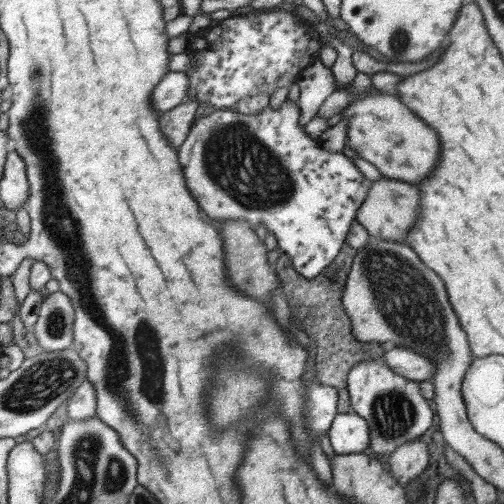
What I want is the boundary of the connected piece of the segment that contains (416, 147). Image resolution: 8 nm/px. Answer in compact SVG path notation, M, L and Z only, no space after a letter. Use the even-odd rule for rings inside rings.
M373 88L373 90L367 90L363 96L359 96L359 100L349 104L341 112L341 119L347 118L346 136L348 140L345 140L345 144L359 158L373 164L384 178L401 180L401 182L415 185L421 180L425 180L431 174L431 170L435 168L435 164L439 160L439 140L437 140L435 132L427 124L423 124L423 121L414 112L411 112L398 97L384 94Z

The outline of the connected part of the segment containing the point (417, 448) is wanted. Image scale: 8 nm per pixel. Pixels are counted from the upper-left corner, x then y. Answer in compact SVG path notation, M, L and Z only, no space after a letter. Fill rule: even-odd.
M420 437L405 441L405 443L395 447L391 451L391 455L387 457L387 464L389 464L391 477L397 480L399 485L404 486L429 464L427 460L429 460L427 447Z

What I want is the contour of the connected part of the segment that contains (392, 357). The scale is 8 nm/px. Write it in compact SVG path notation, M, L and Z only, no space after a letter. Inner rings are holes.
M394 347L381 354L381 359L392 372L418 383L429 381L436 372L436 365L429 357L410 348Z

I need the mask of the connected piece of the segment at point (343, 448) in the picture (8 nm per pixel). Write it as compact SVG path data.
M353 411L338 413L327 431L327 438L334 454L339 456L366 453L369 444L367 423Z

